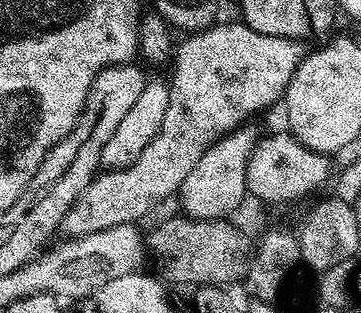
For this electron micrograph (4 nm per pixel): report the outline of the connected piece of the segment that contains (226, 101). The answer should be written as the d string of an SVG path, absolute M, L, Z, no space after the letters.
M232 21L230 23L217 23L216 25L209 27L206 31L198 31L190 34L188 37L176 44L175 58L172 60L171 68L173 67L173 80L168 80L167 86L169 89L169 104L167 109L163 113L163 121L161 127L157 131L157 135L147 146L143 149L143 153L139 153L137 160L133 162L129 167L122 169L111 169L106 173L98 174L96 179L93 179L87 185L87 189L81 191L81 196L77 198L71 205L71 209L65 215L65 222L63 224L64 230L69 230L74 236L90 235L93 232L99 232L103 229L109 229L111 227L118 227L124 223L130 225L136 224L136 219L141 219L149 211L149 199L165 199L168 195L176 196L181 190L183 181L187 181L187 173L191 173L191 169L195 169L195 164L198 163L199 157L203 157L203 153L207 153L207 149L211 149L211 145L215 145L224 135L229 135L232 131L237 130L238 127L248 124L252 115L260 113L264 107L269 107L273 102L280 100L284 96L287 85L291 81L291 77L295 73L295 69L305 58L307 51L298 40L296 39L284 39L283 37L271 37L270 35L264 35L263 33L255 33L255 29L245 26L244 22Z

